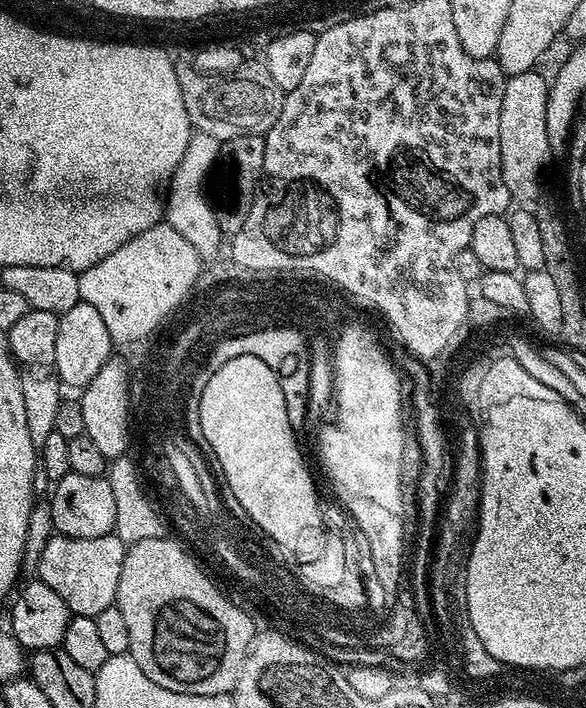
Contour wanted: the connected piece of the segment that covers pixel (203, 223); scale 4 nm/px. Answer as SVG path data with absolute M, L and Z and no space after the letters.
M195 131L187 144L182 162L176 167L166 193L167 224L174 230L178 230L178 234L186 238L186 242L201 258L215 257L217 255L215 252L220 248L220 240L222 241L222 233L212 213L212 206L206 191L221 143L219 139L210 134Z

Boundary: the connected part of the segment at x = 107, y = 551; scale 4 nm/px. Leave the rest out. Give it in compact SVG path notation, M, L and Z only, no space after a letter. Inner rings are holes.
M56 534L42 550L38 579L66 602L69 613L95 618L102 610L115 605L118 574L122 574L125 551L126 545L115 534L98 538L70 538Z

